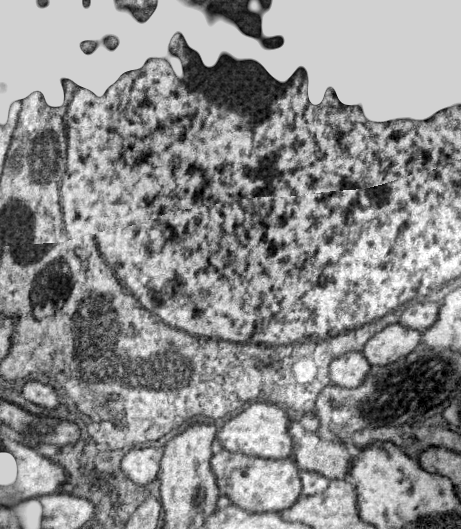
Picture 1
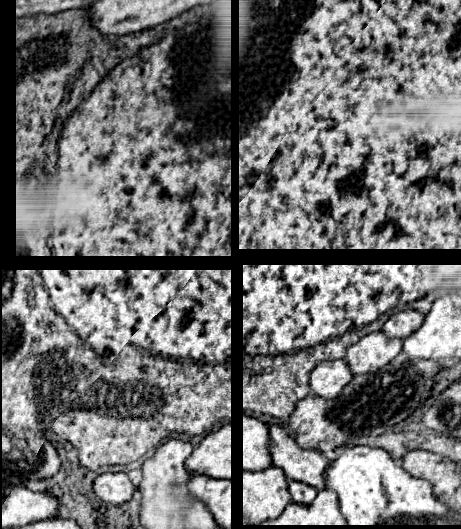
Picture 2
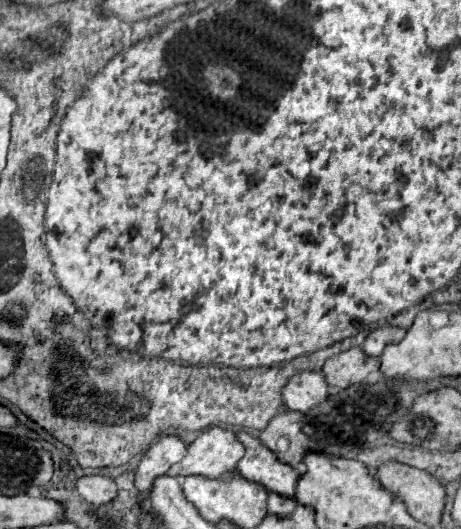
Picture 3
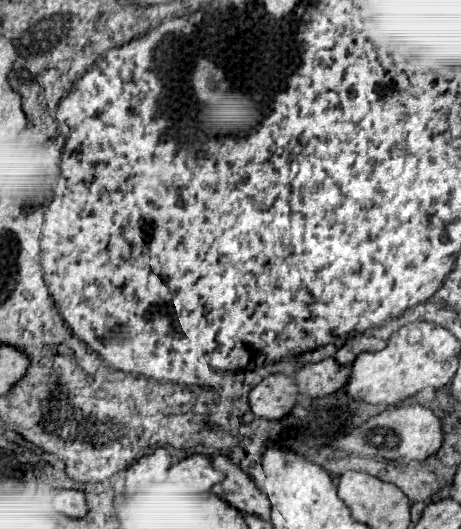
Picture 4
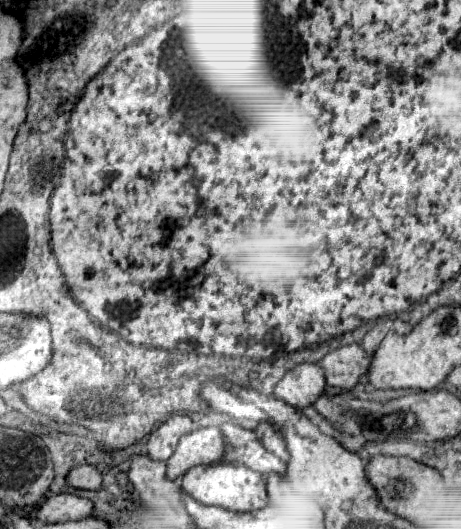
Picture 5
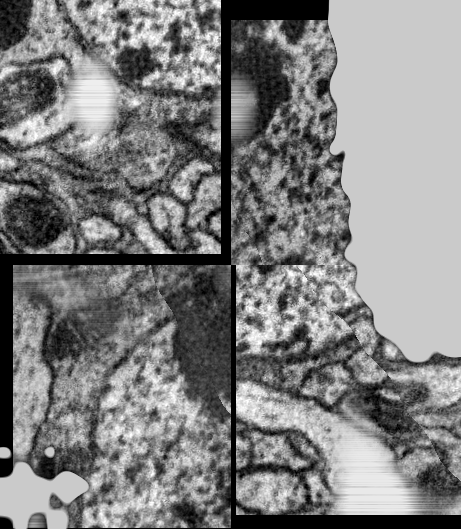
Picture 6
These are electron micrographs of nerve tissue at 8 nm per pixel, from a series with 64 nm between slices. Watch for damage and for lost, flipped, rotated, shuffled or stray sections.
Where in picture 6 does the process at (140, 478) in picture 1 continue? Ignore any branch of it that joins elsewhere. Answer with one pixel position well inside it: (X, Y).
(94, 228)

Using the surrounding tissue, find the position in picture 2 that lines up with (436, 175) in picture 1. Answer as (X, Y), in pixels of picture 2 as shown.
(411, 172)

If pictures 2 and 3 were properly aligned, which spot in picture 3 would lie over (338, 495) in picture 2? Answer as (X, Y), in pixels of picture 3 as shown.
(317, 511)

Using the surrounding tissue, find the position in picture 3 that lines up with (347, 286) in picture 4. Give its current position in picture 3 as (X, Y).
(369, 273)

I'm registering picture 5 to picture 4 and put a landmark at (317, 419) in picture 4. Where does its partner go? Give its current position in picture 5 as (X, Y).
(347, 408)

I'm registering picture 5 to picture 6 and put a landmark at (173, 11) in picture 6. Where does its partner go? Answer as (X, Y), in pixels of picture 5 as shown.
(166, 261)

